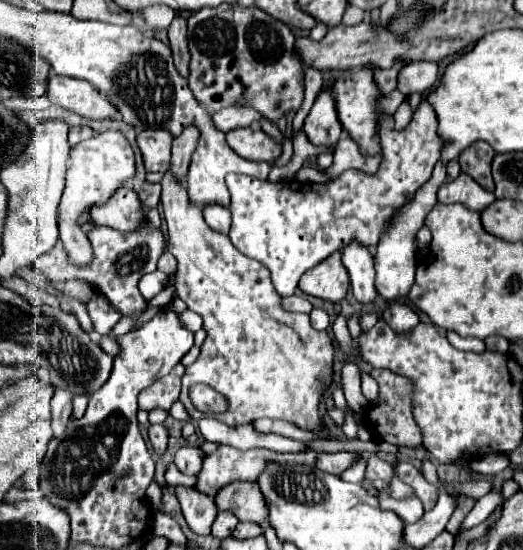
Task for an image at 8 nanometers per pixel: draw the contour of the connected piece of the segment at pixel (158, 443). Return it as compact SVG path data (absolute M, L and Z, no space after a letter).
M150 425L148 437L150 437L152 449L156 453L164 453L166 451L166 447L168 447L168 429L164 425Z

